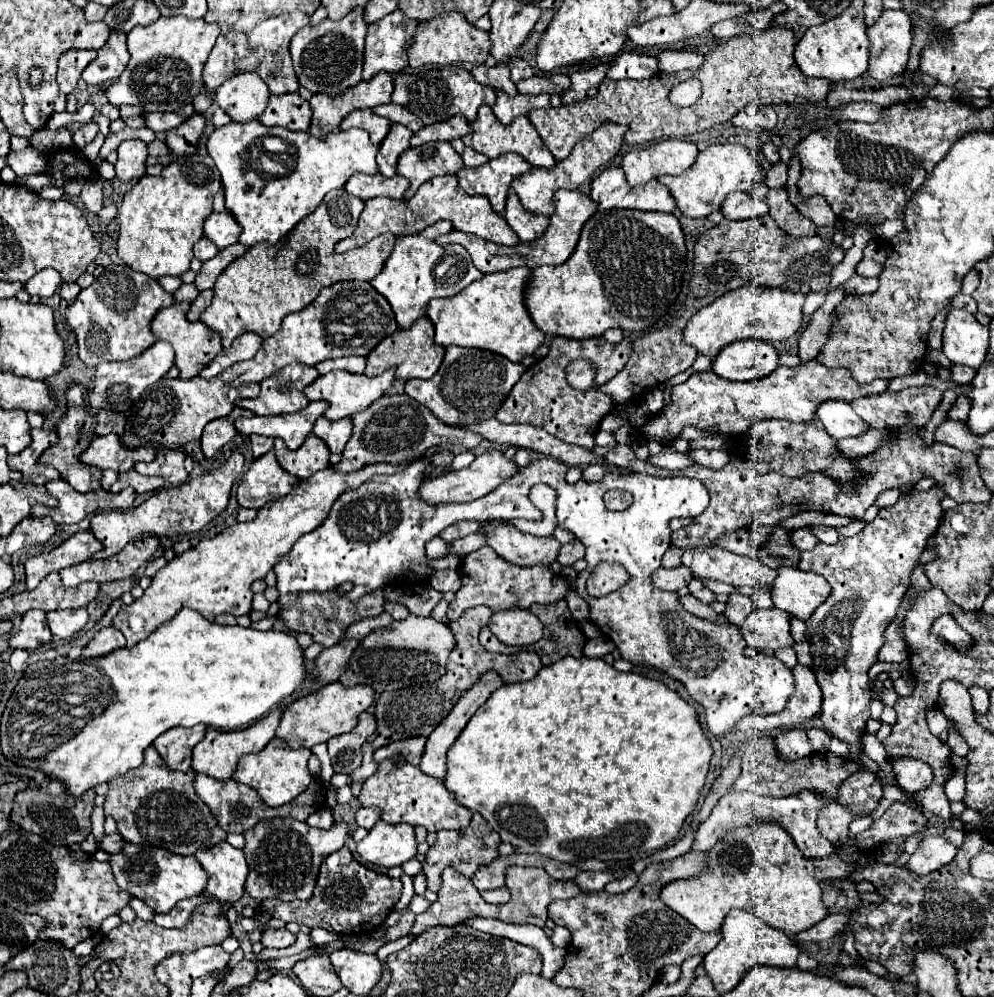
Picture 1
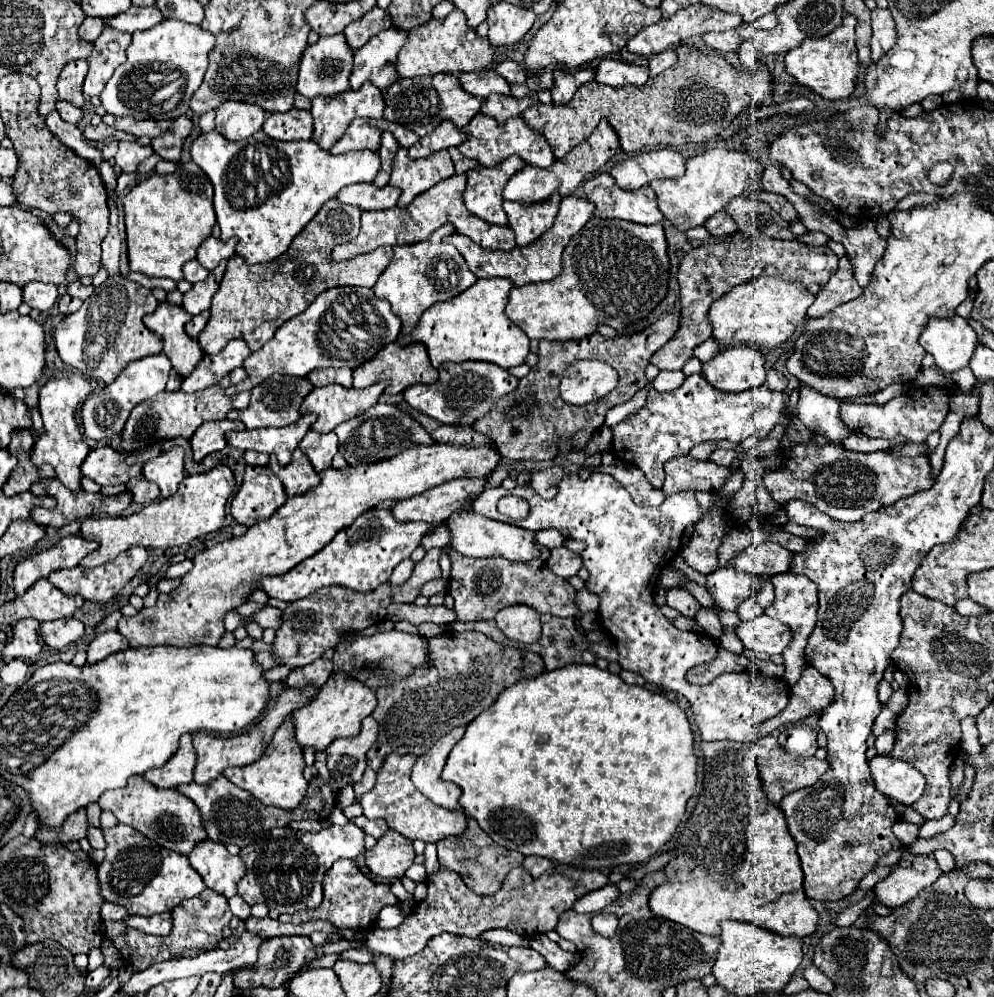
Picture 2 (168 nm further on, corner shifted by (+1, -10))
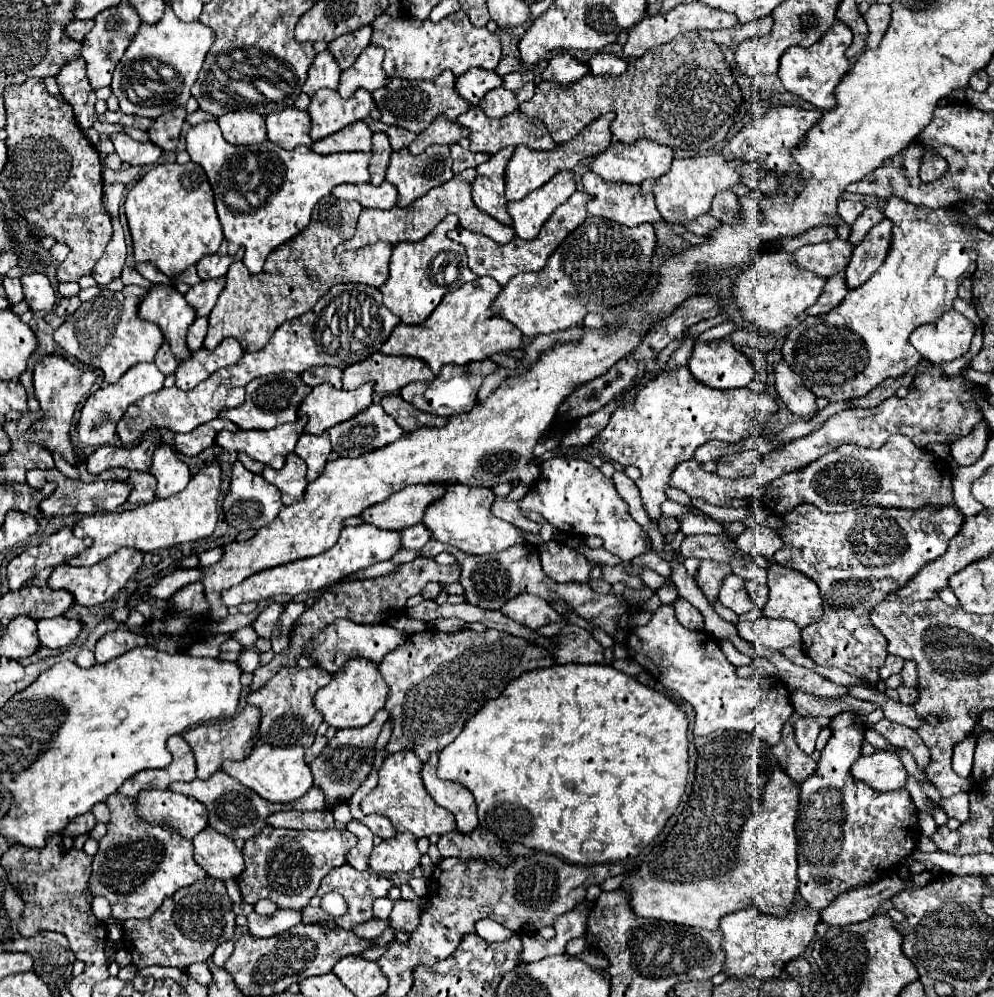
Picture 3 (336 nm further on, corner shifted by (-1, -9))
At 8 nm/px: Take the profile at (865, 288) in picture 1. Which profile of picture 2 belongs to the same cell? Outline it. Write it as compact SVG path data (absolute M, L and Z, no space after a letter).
M847 258L839 260L839 268L833 274L833 278L827 282L827 286L821 290L821 294L817 294L817 300L809 306L807 316L809 318L819 318L825 312L833 310L837 304L845 304L857 296L861 296L861 286L857 286L855 278L853 278L853 268L845 266Z

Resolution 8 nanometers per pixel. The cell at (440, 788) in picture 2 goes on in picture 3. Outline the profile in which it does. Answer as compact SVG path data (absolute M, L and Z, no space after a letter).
M431 757L431 761L423 763L421 779L423 779L427 793L433 797L437 805L445 807L447 811L455 815L457 829L461 833L473 831L477 827L477 807L475 807L471 793L459 783L439 779L437 765L439 765L439 757Z

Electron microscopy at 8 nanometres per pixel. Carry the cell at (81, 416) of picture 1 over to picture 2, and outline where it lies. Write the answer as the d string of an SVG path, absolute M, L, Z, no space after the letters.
M59 372L55 374L47 384L41 386L39 390L39 412L43 416L43 426L45 432L37 436L33 448L31 448L31 462L35 466L51 464L57 472L57 478L69 488L69 490L79 490L79 466L89 454L89 448L83 440L83 434L79 432L79 426L75 422L75 410L79 402L83 402L91 392L95 390L95 382L77 374L77 372Z

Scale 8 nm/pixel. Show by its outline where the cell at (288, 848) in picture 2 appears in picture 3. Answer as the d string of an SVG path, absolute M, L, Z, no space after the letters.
M267 825L263 833L251 837L245 847L243 847L243 859L245 859L245 873L239 875L237 883L241 887L241 895L245 903L255 905L261 899L271 899L277 903L279 909L305 909L309 899L317 893L321 879L333 869L339 867L347 861L349 849L357 845L357 837L349 831L337 831L337 829L327 829L327 831L293 831L293 829L279 829Z

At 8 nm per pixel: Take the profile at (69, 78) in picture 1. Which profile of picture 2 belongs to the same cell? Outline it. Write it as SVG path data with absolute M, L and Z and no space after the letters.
M73 60L69 62L59 80L57 80L57 92L63 100L75 104L77 108L83 108L85 98L83 98L83 78L87 74L87 62L85 60Z

